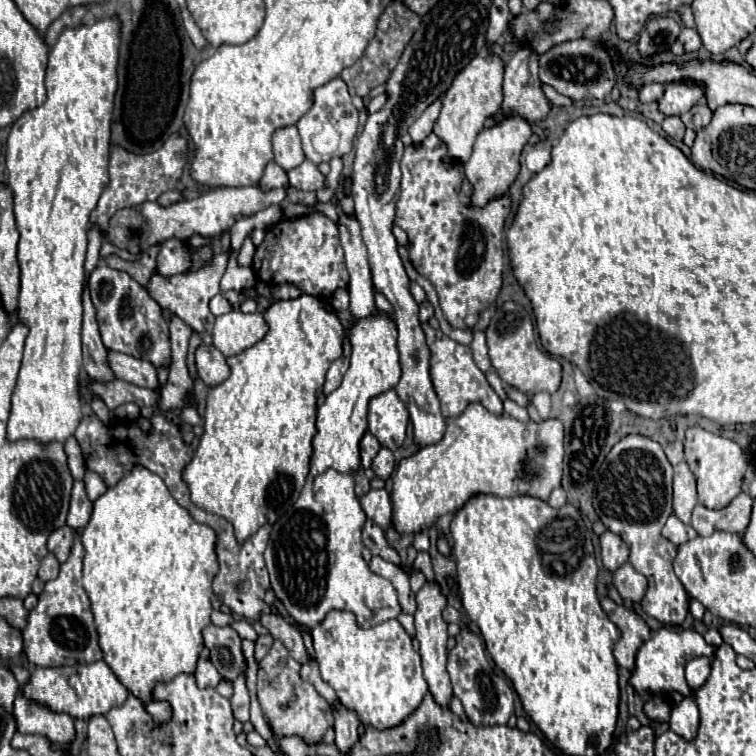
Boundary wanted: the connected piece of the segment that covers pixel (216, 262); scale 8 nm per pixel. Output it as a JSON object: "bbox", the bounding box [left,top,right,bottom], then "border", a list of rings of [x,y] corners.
{"bbox":[148,248,230,334],"border":[[[230,248],[224,252],[212,254],[212,258],[206,260],[206,264],[202,264],[200,268],[196,268],[192,272],[176,274],[170,278],[162,278],[160,274],[156,274],[156,276],[152,276],[152,280],[148,284],[148,292],[162,308],[170,308],[170,312],[174,312],[178,318],[182,318],[194,332],[200,332],[200,334],[212,332],[216,316],[210,312],[208,302],[220,292],[220,280],[226,272],[228,258],[230,258]]]}

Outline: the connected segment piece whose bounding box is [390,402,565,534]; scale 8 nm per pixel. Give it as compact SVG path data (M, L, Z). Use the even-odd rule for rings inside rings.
M472 402L458 418L448 418L448 424L446 424L446 432L444 432L444 438L436 444L428 444L428 446L422 446L418 452L414 452L412 456L408 458L402 458L396 466L396 472L392 474L392 526L396 528L398 534L416 534L416 532L424 532L424 530L430 530L440 516L448 514L448 512L454 512L458 508L462 508L468 500L468 496L472 494L494 494L494 496L506 496L506 498L514 498L514 496L534 496L534 498L540 498L540 500L548 500L550 492L561 486L561 478L563 475L564 467L564 448L562 448L562 442L564 442L564 426L558 418L548 418L548 420L542 420L542 422L534 422L534 420L528 420L528 422L520 422L508 414L492 414L488 412L482 404L478 402Z

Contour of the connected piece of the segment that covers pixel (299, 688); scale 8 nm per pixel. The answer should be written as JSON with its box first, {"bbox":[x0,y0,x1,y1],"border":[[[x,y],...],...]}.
{"bbox":[258,640,334,742],"border":[[[274,640],[270,652],[258,662],[258,700],[266,720],[270,722],[274,736],[300,736],[306,742],[320,742],[324,732],[334,724],[330,704],[316,692],[310,682],[300,678],[300,664],[288,652],[288,648]]]}

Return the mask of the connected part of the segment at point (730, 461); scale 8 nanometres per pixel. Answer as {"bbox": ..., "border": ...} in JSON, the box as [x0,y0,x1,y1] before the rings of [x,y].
{"bbox":[684,426,746,510],"border":[[[694,426],[694,428],[686,430],[684,454],[686,454],[688,466],[698,482],[700,504],[704,504],[706,508],[718,510],[718,508],[728,506],[740,494],[740,484],[742,484],[742,478],[746,472],[746,460],[744,460],[742,448],[734,440],[728,440],[724,436],[718,436],[704,428]]]}

